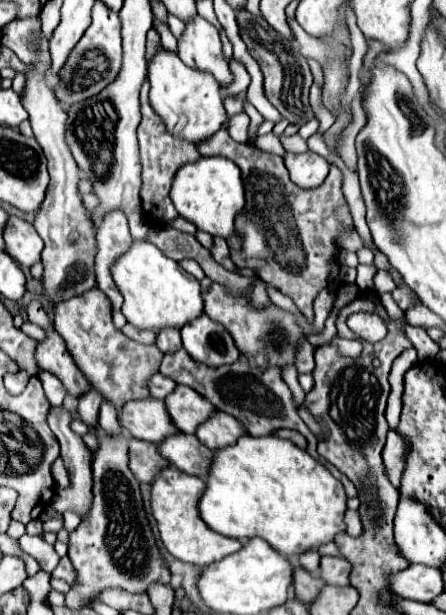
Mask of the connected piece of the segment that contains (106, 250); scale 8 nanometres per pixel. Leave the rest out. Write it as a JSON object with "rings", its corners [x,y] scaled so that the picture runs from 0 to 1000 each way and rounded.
{"rings":[[[249,345],[249,351],[240,351],[217,374],[213,449],[217,449],[217,468],[231,472],[240,485],[253,491],[253,504],[271,501],[276,481],[249,452],[249,433],[262,426],[267,416],[276,416],[294,403],[294,397],[298,397],[298,387],[289,380],[280,348]]]}

